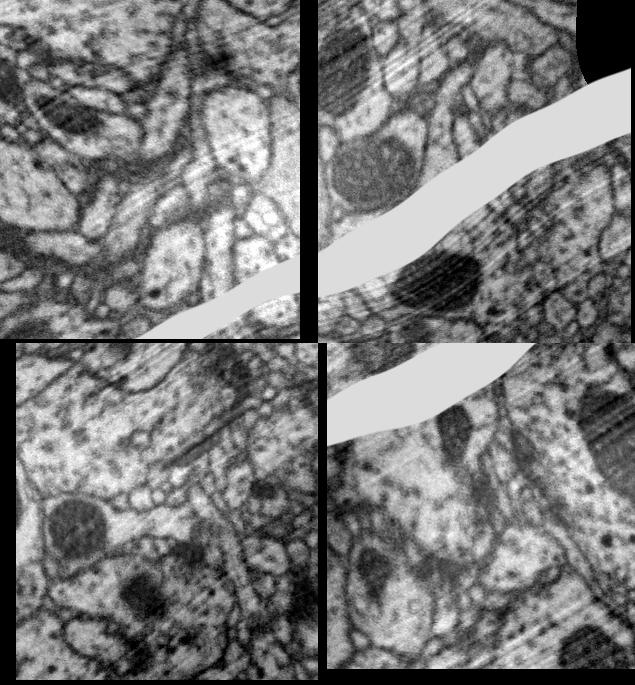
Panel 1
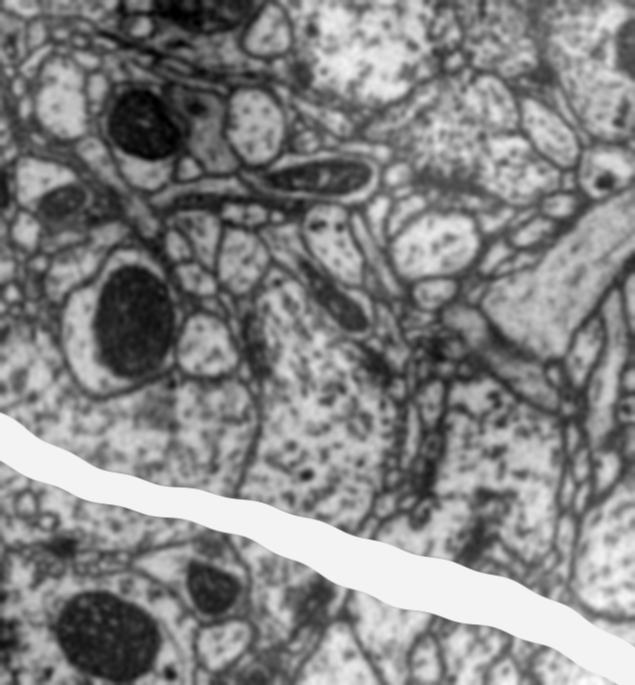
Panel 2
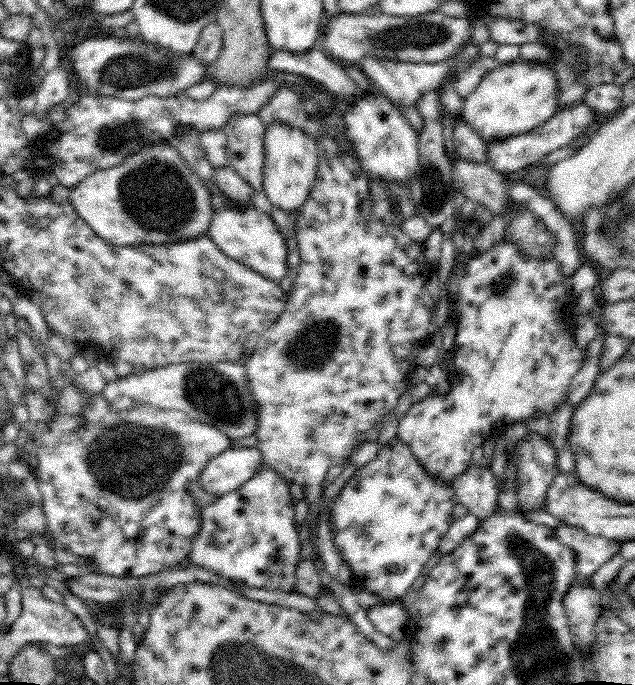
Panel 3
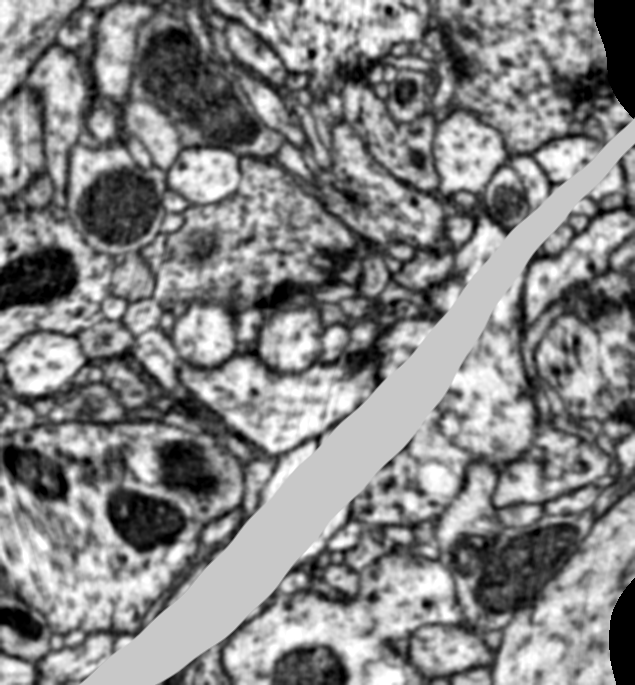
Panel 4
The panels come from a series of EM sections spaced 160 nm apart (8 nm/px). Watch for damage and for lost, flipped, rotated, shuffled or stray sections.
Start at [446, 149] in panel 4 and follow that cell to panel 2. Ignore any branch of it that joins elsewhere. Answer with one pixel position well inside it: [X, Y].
[437, 246]

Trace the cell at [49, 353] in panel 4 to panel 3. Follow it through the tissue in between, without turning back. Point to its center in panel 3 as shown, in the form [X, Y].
[155, 197]

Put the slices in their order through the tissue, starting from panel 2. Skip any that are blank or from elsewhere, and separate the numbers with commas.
2, 3, 1, 4

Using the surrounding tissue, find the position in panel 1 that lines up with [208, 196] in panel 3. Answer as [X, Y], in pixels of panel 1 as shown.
[368, 328]

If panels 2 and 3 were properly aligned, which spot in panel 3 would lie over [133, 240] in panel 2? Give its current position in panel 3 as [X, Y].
[160, 125]

